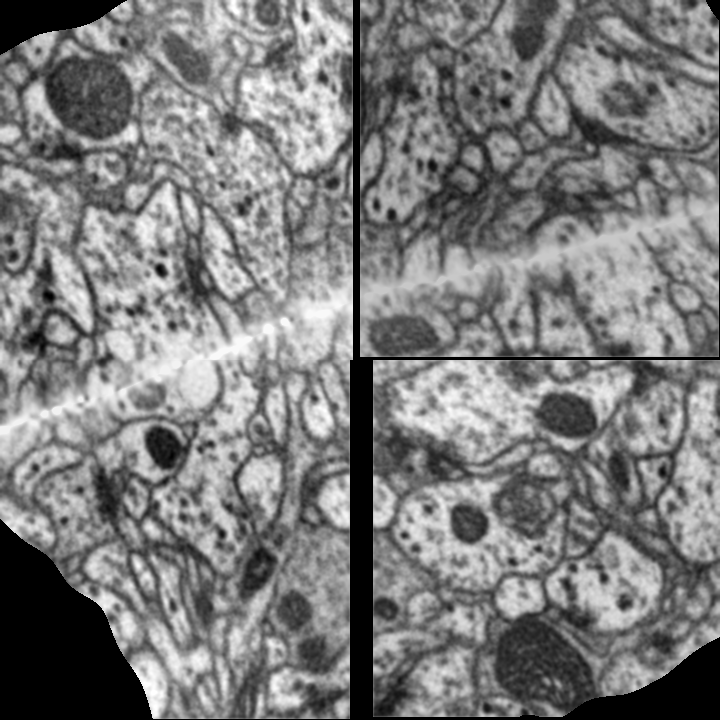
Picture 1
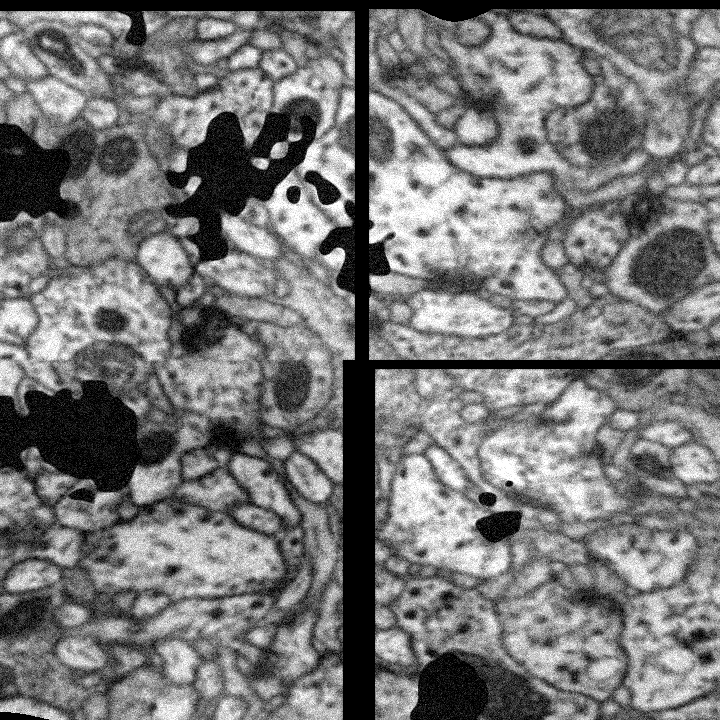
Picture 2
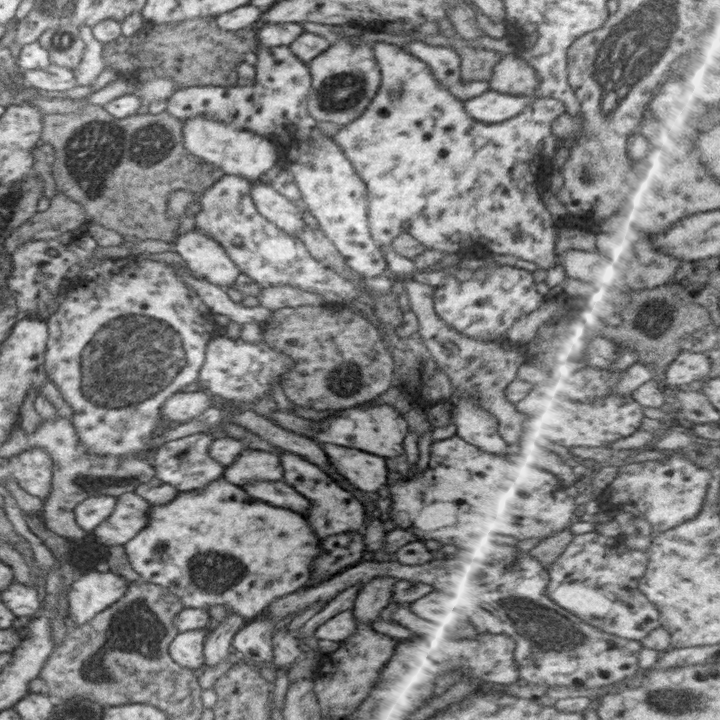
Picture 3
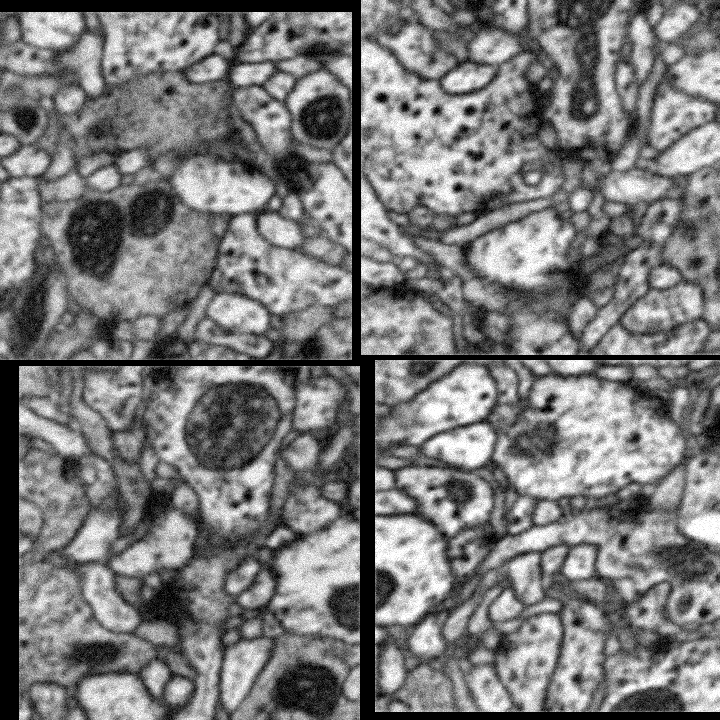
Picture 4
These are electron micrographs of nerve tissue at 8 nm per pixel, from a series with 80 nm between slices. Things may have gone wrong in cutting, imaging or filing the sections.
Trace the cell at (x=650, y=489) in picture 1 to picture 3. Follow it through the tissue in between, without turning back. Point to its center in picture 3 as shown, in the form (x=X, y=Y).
(x=91, y=513)

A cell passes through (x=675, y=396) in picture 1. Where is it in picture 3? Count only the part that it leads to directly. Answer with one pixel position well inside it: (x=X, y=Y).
(x=131, y=514)

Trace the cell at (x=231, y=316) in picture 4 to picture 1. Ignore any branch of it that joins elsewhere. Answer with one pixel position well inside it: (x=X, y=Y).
(x=344, y=500)

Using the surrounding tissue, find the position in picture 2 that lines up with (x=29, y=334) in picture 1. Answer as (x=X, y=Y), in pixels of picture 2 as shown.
(x=482, y=98)

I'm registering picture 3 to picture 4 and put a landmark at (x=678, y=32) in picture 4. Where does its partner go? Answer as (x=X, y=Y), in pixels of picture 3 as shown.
(x=707, y=100)

